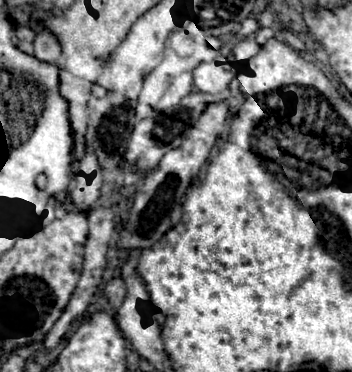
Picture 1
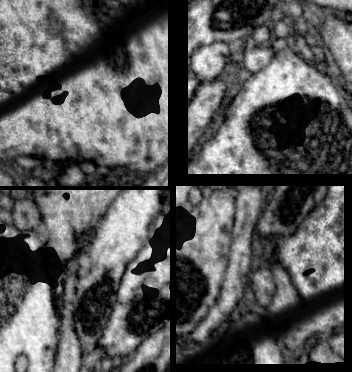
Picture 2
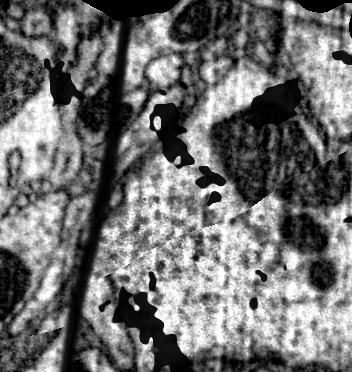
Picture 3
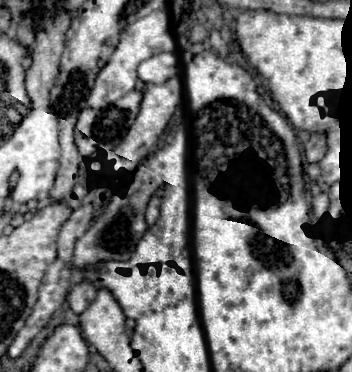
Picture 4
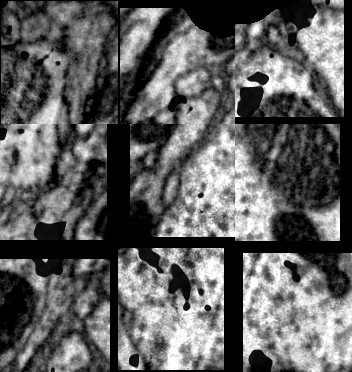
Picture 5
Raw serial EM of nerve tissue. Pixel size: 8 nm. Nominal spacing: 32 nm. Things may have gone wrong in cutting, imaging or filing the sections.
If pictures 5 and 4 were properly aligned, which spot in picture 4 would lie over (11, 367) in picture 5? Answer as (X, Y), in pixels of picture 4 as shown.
(1, 363)

